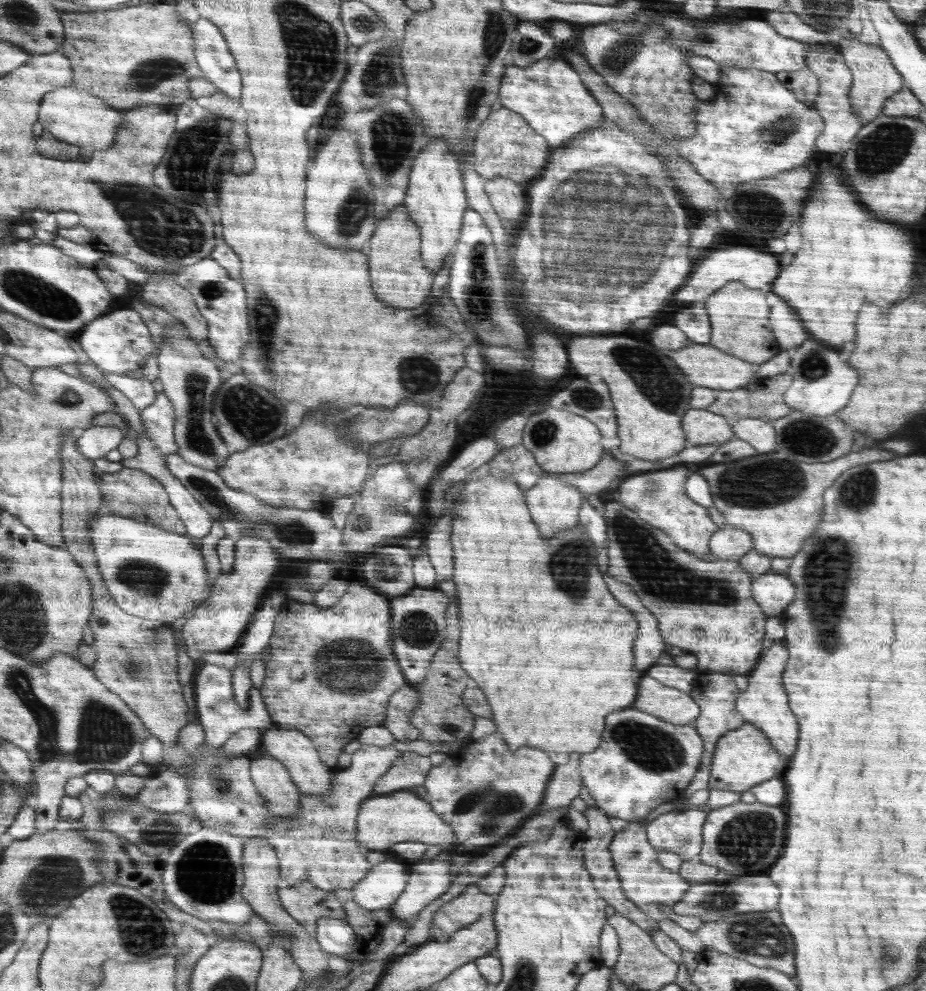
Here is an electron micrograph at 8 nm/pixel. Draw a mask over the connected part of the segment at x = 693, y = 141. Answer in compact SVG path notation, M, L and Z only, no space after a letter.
M719 64L722 71L720 71L720 81L717 82L714 89L714 99L712 101L701 101L698 99L698 114L696 116L697 134L692 135L690 139L676 139L675 152L678 152L681 157L684 157L688 162L694 164L695 171L715 184L716 187L731 186L734 184L742 184L750 180L760 180L762 178L770 178L770 176L780 175L784 170L792 170L796 166L804 166L806 158L810 156L812 148L814 148L814 138L821 136L822 128L825 128L825 122L814 105L805 104L800 100L797 94L786 87L777 79L775 73L766 72L762 69L755 69L750 67L740 67L740 65L722 65Z

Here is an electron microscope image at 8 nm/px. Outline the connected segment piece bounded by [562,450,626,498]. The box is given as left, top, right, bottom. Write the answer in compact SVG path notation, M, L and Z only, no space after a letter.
M611 451L604 453L604 458L597 467L590 468L589 471L562 474L562 480L576 486L584 498L589 497L591 494L600 494L610 485L619 484L622 471L626 467L616 457L611 456Z

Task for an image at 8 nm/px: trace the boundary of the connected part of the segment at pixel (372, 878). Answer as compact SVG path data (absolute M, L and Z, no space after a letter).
M398 860L376 864L366 878L352 887L352 900L366 910L389 908L405 889L407 873Z

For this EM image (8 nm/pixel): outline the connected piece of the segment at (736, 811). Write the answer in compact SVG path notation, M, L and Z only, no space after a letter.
M738 801L735 804L712 810L705 821L704 846L701 848L699 860L703 864L722 868L726 874L746 874L748 868L752 872L764 872L782 854L782 848L786 842L786 818L788 818L788 814L784 813L784 810L778 805L770 806L760 801L756 801L754 804Z

